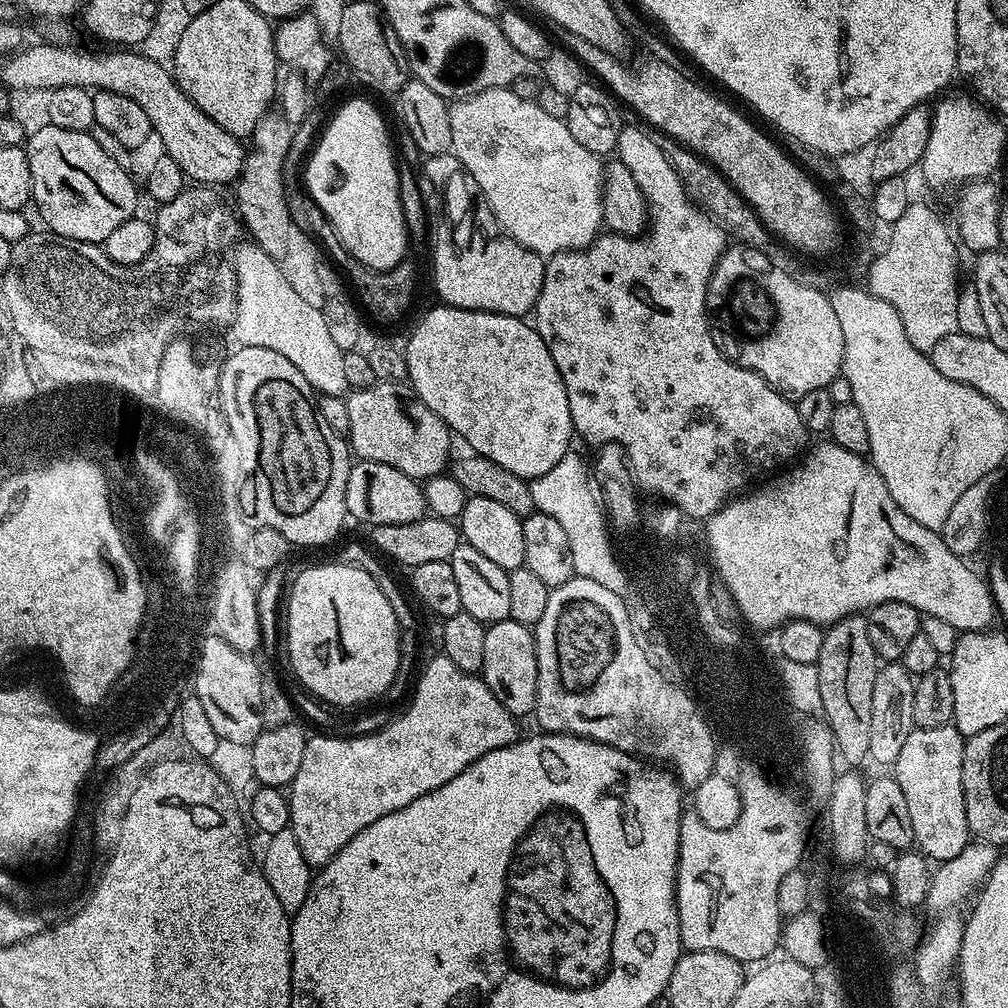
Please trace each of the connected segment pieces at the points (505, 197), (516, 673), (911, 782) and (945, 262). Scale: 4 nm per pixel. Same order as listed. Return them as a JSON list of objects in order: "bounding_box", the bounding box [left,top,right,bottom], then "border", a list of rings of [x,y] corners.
[{"bounding_box":[448,88,604,258],"border":[[[495,88],[494,90],[482,90],[476,96],[467,96],[464,100],[457,100],[448,109],[450,114],[450,138],[452,139],[451,153],[460,160],[460,164],[480,184],[480,193],[484,201],[488,203],[488,209],[494,214],[494,218],[500,223],[501,232],[506,233],[512,240],[517,240],[522,246],[526,246],[531,252],[545,258],[556,256],[560,252],[573,252],[576,248],[584,248],[601,235],[604,224],[604,169],[601,157],[590,154],[586,146],[578,146],[574,134],[570,134],[567,123],[552,115],[546,114],[537,101],[518,98],[511,88]]]},{"bounding_box":[480,619,538,717],"border":[[[507,619],[487,625],[484,633],[486,643],[480,667],[482,679],[511,716],[531,717],[535,713],[538,698],[538,654],[533,629],[522,626],[522,622]]]},{"bounding_box":[894,724,970,862],"border":[[[952,724],[937,728],[913,727],[894,765],[894,777],[906,798],[915,847],[932,862],[943,862],[962,854],[970,842],[962,790],[965,739]]]},{"bounding_box":[866,202,960,354],"border":[[[909,202],[906,206],[906,214],[902,214],[902,218],[898,218],[898,222],[891,225],[891,230],[889,248],[867,265],[868,284],[866,283],[866,288],[873,296],[890,302],[890,306],[898,310],[898,318],[902,318],[906,338],[910,338],[910,346],[914,346],[919,352],[928,354],[939,340],[946,338],[946,334],[957,331],[959,325],[956,324],[960,320],[960,292],[956,289],[956,248],[958,249],[958,244],[949,225],[947,228],[943,218],[928,204]]]}]

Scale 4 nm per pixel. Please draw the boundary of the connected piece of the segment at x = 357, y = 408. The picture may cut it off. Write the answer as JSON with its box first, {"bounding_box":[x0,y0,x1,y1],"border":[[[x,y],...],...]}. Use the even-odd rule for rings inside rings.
{"bounding_box":[346,380,453,482],"border":[[[381,380],[374,385],[349,391],[346,399],[350,410],[350,430],[346,434],[346,440],[351,451],[359,459],[394,466],[394,470],[402,470],[402,474],[406,474],[417,482],[426,481],[431,476],[441,475],[449,467],[450,457],[448,458],[448,455],[452,452],[453,433],[448,425],[442,422],[442,418],[438,418],[438,414],[430,410],[430,406],[417,400],[416,393],[407,383]]]}

